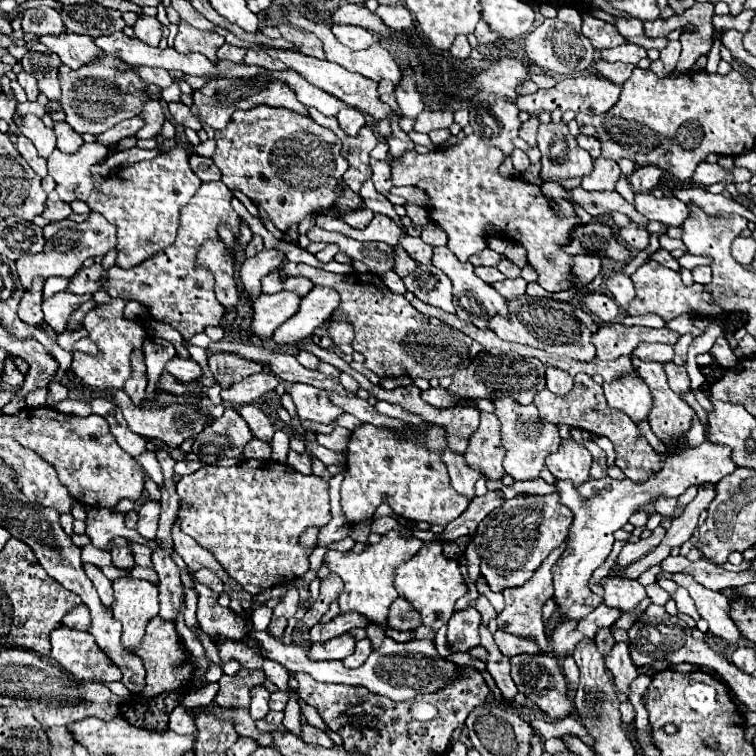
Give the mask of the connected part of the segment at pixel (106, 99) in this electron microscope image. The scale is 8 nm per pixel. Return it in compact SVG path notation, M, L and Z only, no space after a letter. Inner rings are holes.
M110 53L94 59L94 63L82 65L82 69L60 65L58 75L62 87L62 97L58 103L62 105L62 111L66 115L64 121L80 135L100 135L116 123L136 117L138 111L142 111L142 103L146 103L146 99L150 97L146 93L148 83L144 83L134 69L126 69L126 63L120 57Z

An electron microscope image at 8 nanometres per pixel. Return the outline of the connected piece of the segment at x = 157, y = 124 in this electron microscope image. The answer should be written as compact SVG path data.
M150 99L144 105L144 111L140 113L140 117L146 121L146 125L136 133L138 139L148 139L148 137L154 137L160 133L162 123L164 123L164 111L162 111L162 105L158 103L158 99Z

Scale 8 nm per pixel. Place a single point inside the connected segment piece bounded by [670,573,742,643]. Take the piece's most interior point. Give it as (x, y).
(714, 607)

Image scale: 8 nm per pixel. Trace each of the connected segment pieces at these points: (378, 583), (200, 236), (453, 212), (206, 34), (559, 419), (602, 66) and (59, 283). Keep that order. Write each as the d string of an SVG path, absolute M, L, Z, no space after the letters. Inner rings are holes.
M388 531L382 535L382 539L375 544L366 545L366 549L360 554L329 550L322 559L322 565L326 565L332 573L342 577L344 581L344 591L338 597L340 609L346 611L358 611L366 619L370 619L374 625L366 627L368 639L372 641L372 647L378 649L380 643L384 641L384 629L386 625L386 615L390 603L398 597L394 589L394 569L410 559L424 543L416 537L404 537L400 531Z
M222 181L202 183L194 199L190 199L190 203L182 209L176 241L148 259L148 279L134 279L130 287L122 287L128 279L122 279L122 273L118 273L118 293L110 293L110 297L138 301L150 307L150 315L156 321L172 325L184 341L202 333L210 325L220 325L226 309L214 297L214 277L210 271L196 267L196 253L206 239L218 239L216 227L220 223L226 223L234 233L240 231L240 217L232 209L230 199L232 193Z
M468 135L460 145L434 149L426 155L406 151L400 159L390 163L392 185L410 185L428 193L430 219L446 231L448 249L460 261L468 261L470 255L486 249L486 227L492 225L500 239L514 241L526 249L528 265L538 271L538 283L542 289L548 293L582 289L584 285L574 283L572 277L574 261L562 249L570 241L574 227L582 225L582 221L578 217L558 217L550 205L550 199L538 185L516 177L502 177L498 173L502 161L504 153L500 149L482 143L476 135Z
M180 21L178 25L178 35L174 39L174 49L190 55L190 53L202 53L204 57L208 57L212 63L216 63L216 51L218 47L222 47L226 41L222 35L218 35L216 31L200 31L184 21Z
M578 373L574 377L574 389L564 397L558 397L558 395L550 393L548 389L542 389L534 397L534 405L538 407L540 417L554 423L554 425L566 423L570 427L580 427L580 429L586 429L588 433L608 437L614 445L614 451L616 451L616 461L614 463L616 463L616 467L622 469L622 473L628 479L640 483L640 481L646 481L654 471L660 469L660 461L664 457L648 445L648 441L642 437L636 423L624 411L616 411L616 409L608 407L602 387L598 383L594 383L590 375Z
M604 59L594 61L592 67L594 67L602 77L614 81L616 85L622 85L622 83L630 77L630 73L632 73L632 69L634 69L632 65L626 65L626 63L610 63L610 61L604 61Z
M50 277L48 281L46 281L46 285L44 285L44 297L52 297L54 293L58 293L58 291L66 291L66 287L68 287L68 279L62 279L62 277Z

